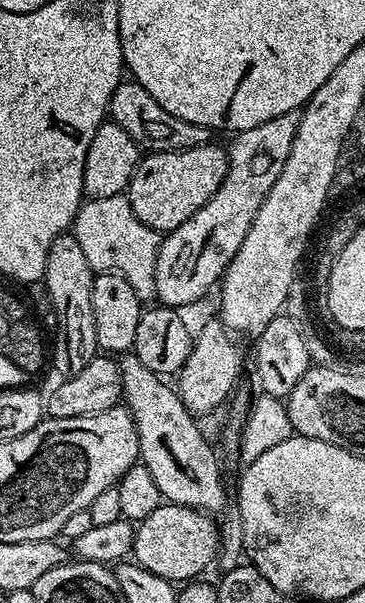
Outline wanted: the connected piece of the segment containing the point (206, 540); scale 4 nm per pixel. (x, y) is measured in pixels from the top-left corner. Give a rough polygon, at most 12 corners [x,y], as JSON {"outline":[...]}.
{"outline":[[163,504],[134,531],[133,561],[185,584],[215,565],[219,523]]}

